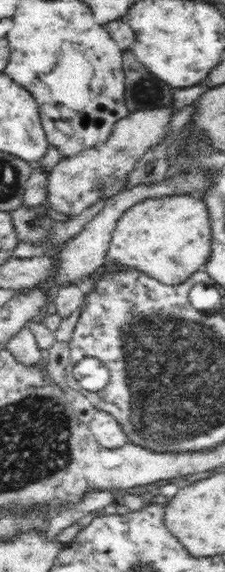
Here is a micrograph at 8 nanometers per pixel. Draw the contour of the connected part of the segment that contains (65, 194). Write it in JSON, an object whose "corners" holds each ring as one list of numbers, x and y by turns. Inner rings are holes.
{"corners":[[164,106,156,110,129,112,126,118,118,119,106,142,57,162,49,172,46,202,50,203,52,210,70,217,82,214,98,200,116,196,128,184,134,164,148,152,150,146,158,146,170,134,168,124,172,114,174,114,172,108]]}

